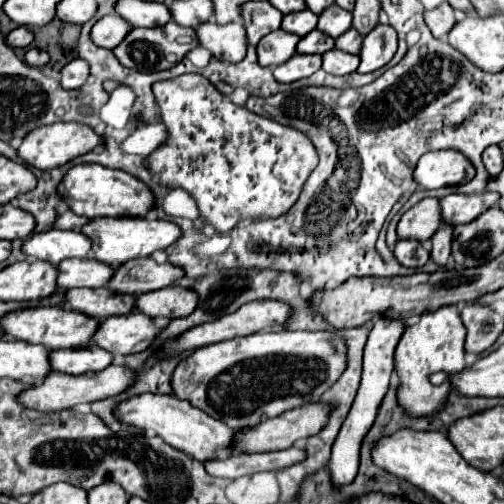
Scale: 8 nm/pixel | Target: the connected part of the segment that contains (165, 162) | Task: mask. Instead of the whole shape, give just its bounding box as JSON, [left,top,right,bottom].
[147,74,319,234]

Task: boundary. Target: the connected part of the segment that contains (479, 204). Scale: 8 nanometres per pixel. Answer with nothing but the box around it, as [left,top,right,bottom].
[441,192,499,224]

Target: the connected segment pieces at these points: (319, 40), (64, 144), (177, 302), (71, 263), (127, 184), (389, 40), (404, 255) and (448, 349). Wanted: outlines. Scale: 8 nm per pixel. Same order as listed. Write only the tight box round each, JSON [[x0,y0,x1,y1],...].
[[297,30,335,54],[19,122,103,170],[137,286,199,318],[57,258,115,290],[59,164,155,220],[357,24,397,72],[393,240,429,268],[395,306,467,418]]

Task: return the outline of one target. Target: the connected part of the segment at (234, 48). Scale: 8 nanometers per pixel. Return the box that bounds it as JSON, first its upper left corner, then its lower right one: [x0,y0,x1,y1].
[197,22,247,62]

